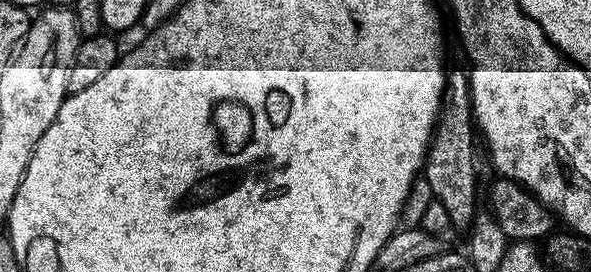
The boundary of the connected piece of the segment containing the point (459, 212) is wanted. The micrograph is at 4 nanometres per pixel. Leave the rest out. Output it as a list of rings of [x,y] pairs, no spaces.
[[[463,68],[448,74],[447,92],[441,107],[441,116],[433,135],[433,142],[429,145],[429,153],[425,156],[423,179],[431,187],[435,200],[443,203],[447,210],[447,219],[450,226],[472,226],[478,216],[477,210],[477,145],[479,149],[479,137],[475,132],[473,119],[473,99],[469,96],[469,75]]]

